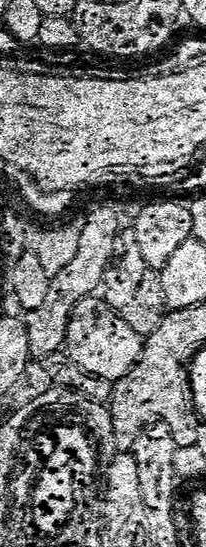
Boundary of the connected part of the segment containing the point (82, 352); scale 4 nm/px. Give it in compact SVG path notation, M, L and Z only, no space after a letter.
M90 297L79 301L71 313L71 321L67 325L67 337L64 350L88 375L97 379L116 381L135 366L141 356L143 337L123 321L106 305L104 298Z

